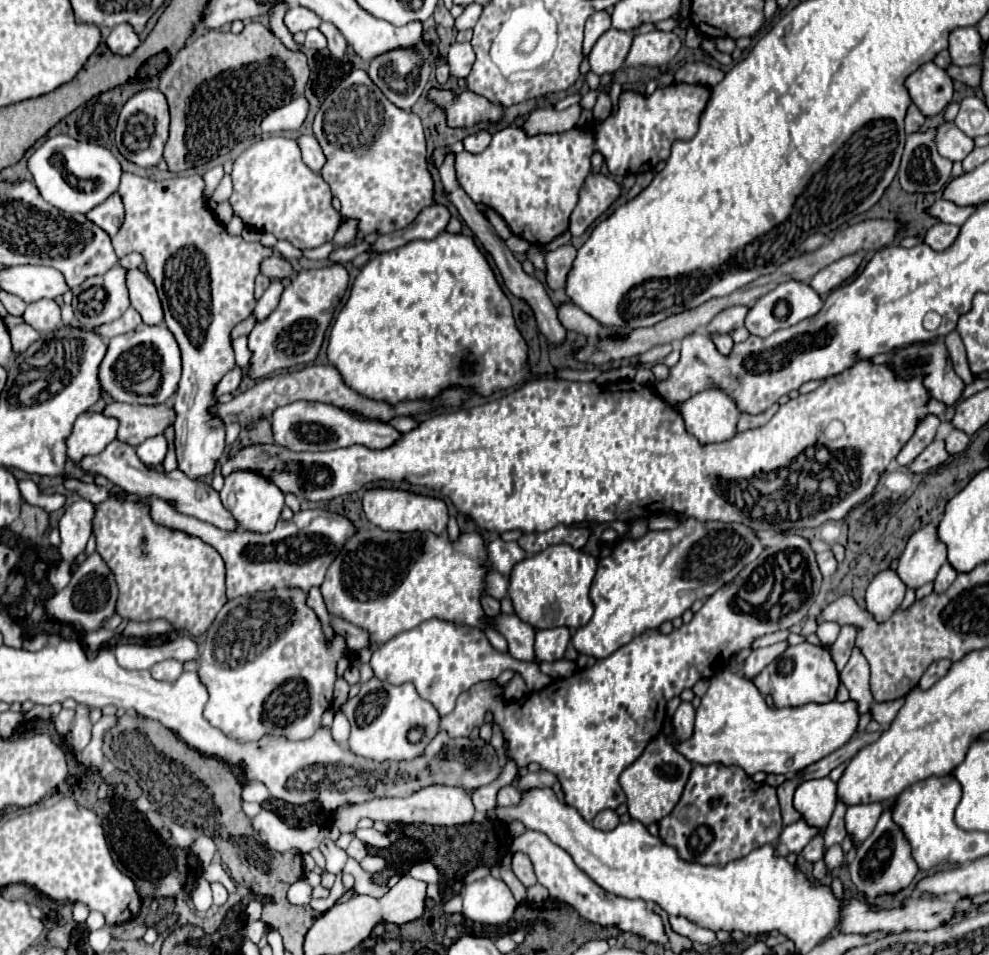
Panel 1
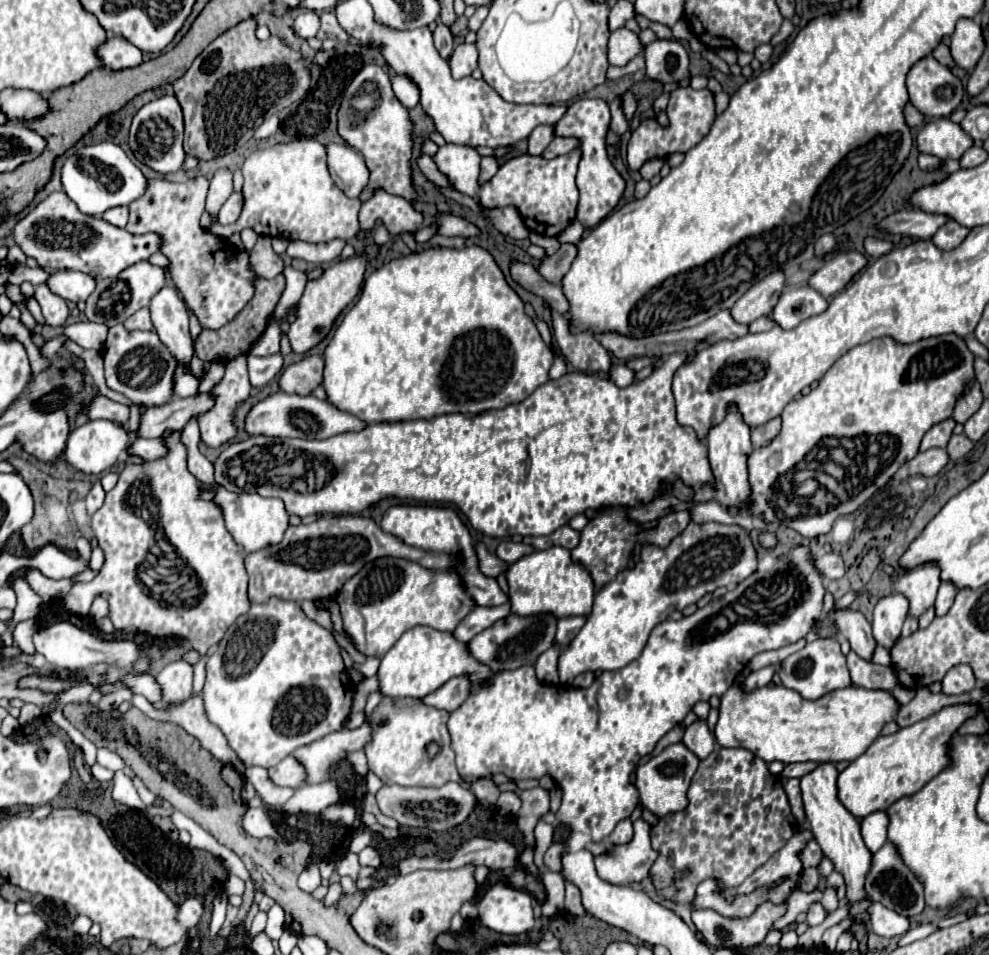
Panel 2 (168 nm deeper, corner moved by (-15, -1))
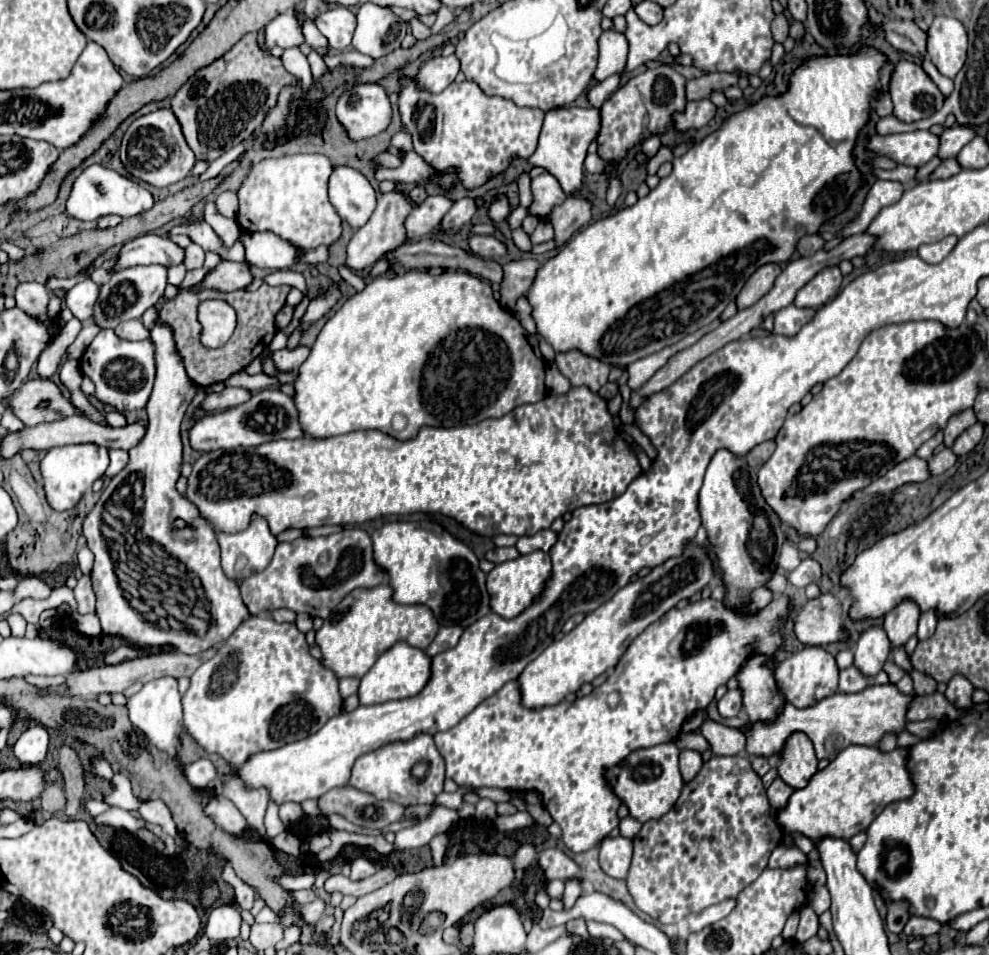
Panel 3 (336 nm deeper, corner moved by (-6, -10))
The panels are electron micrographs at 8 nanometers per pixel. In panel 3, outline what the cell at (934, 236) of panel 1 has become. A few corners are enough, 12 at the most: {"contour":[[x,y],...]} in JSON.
{"contour":[[955,235],[921,245],[925,263],[941,263],[957,243]]}

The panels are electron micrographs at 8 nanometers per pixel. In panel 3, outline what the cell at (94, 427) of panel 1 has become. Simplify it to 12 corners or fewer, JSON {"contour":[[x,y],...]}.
{"contour":[[53,447],[41,459],[47,503],[73,509],[109,465],[105,447]]}

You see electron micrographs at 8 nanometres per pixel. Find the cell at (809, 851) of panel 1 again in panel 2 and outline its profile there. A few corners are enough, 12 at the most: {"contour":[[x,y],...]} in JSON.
{"contour":[[816,840],[802,850],[804,868],[818,866],[824,858]]}

